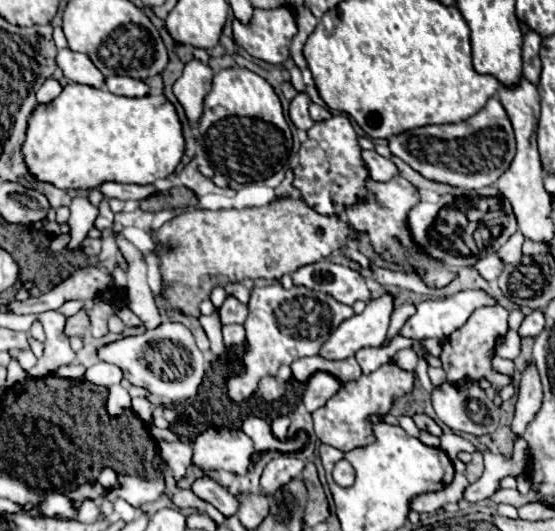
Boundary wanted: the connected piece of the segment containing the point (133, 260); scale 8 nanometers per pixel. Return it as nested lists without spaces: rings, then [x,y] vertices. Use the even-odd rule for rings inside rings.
[[[116,236],[116,244],[122,250],[126,262],[128,262],[128,308],[146,324],[146,328],[156,328],[156,324],[162,324],[160,312],[156,308],[154,294],[150,286],[146,284],[146,260],[144,254],[130,244],[124,236]]]

